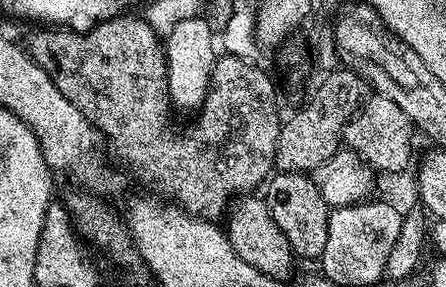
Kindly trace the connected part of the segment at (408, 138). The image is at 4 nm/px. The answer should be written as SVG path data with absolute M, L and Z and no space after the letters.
M373 93L349 122L345 124L342 142L347 149L354 151L358 157L363 159L375 171L384 174L402 173L407 171L410 166L408 161L412 158L412 134L414 135L414 127L406 116L406 112L402 112L402 108L398 108L398 104L394 104L394 100Z

